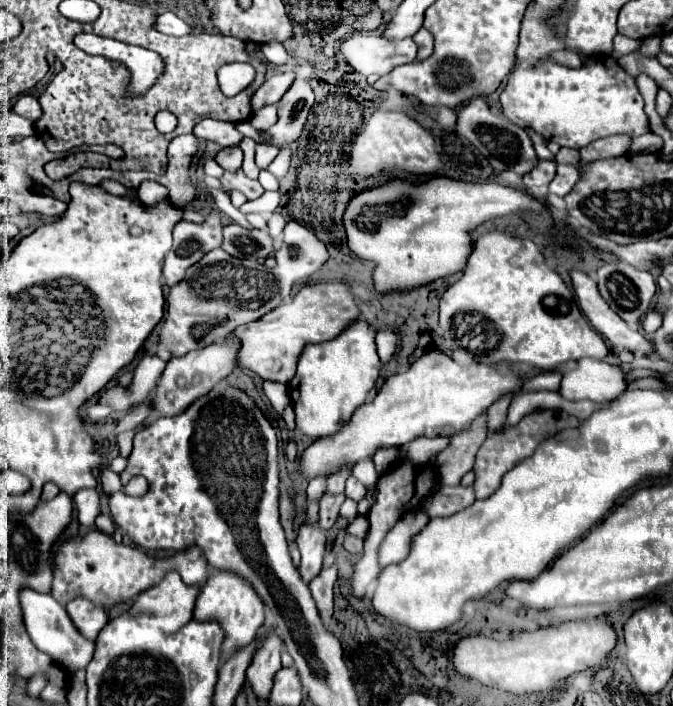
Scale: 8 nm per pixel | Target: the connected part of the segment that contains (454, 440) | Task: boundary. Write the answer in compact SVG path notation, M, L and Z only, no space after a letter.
M479 415L469 431L457 433L455 437L451 437L449 447L439 453L435 465L441 471L441 483L443 485L459 485L461 477L465 473L469 473L473 469L475 463L475 455L481 447L481 443L487 437L487 429L485 429L485 415Z

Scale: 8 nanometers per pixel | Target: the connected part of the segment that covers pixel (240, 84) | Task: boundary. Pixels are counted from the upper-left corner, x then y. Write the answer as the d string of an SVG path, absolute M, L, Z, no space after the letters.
M227 63L217 71L223 95L233 97L255 81L255 69L249 63Z

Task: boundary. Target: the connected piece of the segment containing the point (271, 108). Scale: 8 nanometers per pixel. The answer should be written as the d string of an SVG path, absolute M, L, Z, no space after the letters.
M265 105L257 113L253 113L249 119L249 123L255 125L257 129L269 129L269 125L273 125L275 121L277 121L277 107L275 105Z

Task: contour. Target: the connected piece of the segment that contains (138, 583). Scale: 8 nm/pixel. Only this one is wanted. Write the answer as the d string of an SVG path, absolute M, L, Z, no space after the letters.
M91 529L85 537L75 537L65 543L55 553L55 569L53 569L53 589L51 595L67 605L75 597L87 597L99 605L115 605L121 601L129 601L141 591L149 589L167 569L177 569L181 579L187 585L203 585L209 575L209 565L203 561L199 549L187 549L187 553L177 553L169 559L151 559L143 551L131 545L115 543L113 537Z

